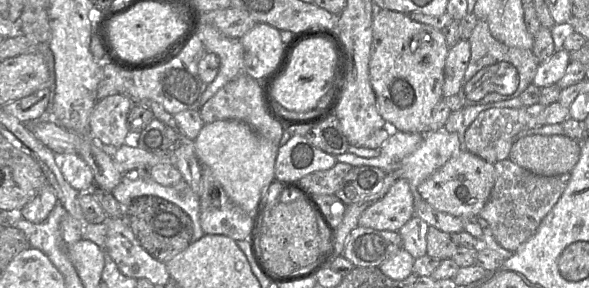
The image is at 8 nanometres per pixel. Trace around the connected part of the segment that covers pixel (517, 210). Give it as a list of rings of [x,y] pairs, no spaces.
[[[509,158],[494,163],[494,168],[495,184],[479,216],[488,222],[497,242],[514,252],[536,232],[557,203],[568,185],[571,173],[541,176],[518,166]]]

